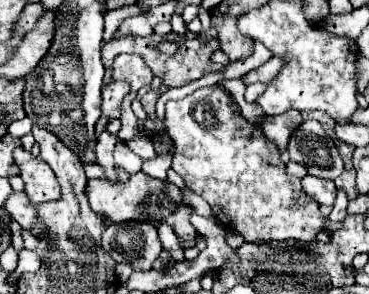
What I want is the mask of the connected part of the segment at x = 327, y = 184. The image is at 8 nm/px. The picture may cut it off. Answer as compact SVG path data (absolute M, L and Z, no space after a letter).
M305 176L305 180L301 180L305 194L309 194L313 200L317 200L319 204L327 204L331 206L335 202L335 184L331 180L321 180L315 176Z

